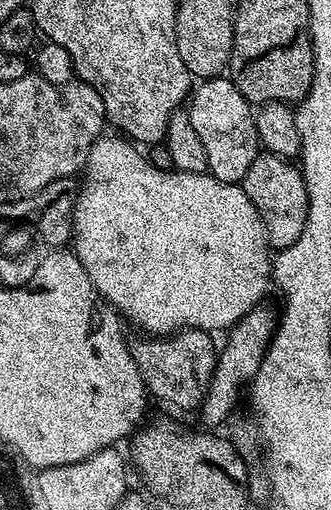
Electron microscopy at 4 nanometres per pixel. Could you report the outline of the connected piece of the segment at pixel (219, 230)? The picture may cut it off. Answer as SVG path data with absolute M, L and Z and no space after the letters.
M104 135L91 147L91 153L81 172L83 189L74 197L73 251L81 266L85 266L89 274L89 282L93 282L100 296L119 313L124 321L132 320L143 331L140 333L150 334L155 338L166 338L185 328L196 328L212 334L229 330L245 314L249 314L249 310L260 307L264 303L263 295L266 294L267 287L270 289L273 284L271 278L273 249L267 243L267 231L261 222L261 214L257 214L257 206L253 206L249 194L245 194L245 190L239 184L221 182L216 176L207 172L177 172L154 168L146 155L132 141L115 136Z

